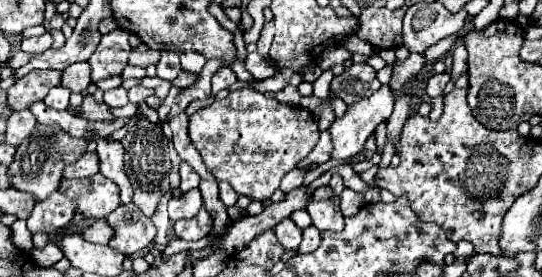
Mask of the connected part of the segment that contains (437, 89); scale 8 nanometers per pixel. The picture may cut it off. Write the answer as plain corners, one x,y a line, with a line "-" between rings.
437,73
437,75
433,75
433,77
429,79
429,83
427,83
427,95
429,95
429,97
439,97
439,95
443,95
443,89
445,89
445,85
449,83
449,79
451,79
449,73

